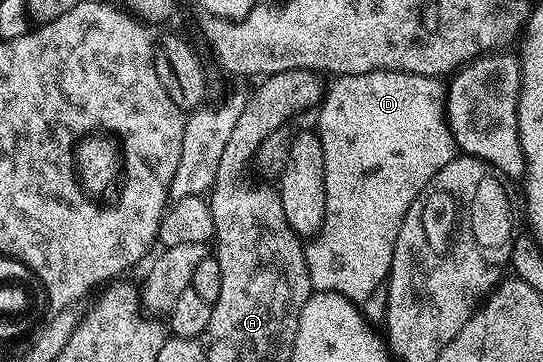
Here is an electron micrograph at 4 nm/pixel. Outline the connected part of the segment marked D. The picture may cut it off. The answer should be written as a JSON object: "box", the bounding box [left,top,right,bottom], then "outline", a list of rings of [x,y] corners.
{"box":[304,70,457,304],"outline":[[[375,70],[365,74],[341,74],[335,79],[333,86],[327,87],[326,93],[318,107],[320,113],[320,130],[318,137],[324,153],[324,171],[326,172],[326,216],[320,233],[304,246],[304,259],[308,265],[308,275],[312,281],[313,291],[329,290],[334,294],[340,294],[354,303],[364,304],[364,301],[383,287],[388,281],[388,273],[392,267],[394,256],[394,244],[398,240],[398,232],[402,228],[402,220],[414,204],[416,197],[430,184],[430,180],[450,160],[457,157],[456,142],[452,139],[452,133],[448,127],[446,117],[446,86],[440,78],[427,78],[421,74],[403,74],[397,70]]]}

